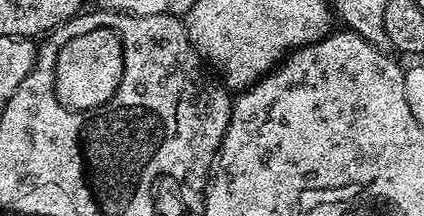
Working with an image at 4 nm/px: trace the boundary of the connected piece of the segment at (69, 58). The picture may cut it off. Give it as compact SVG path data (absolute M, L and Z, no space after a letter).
M108 27L66 39L54 59L54 90L57 99L71 110L96 110L118 90L125 73L123 46L118 33Z

